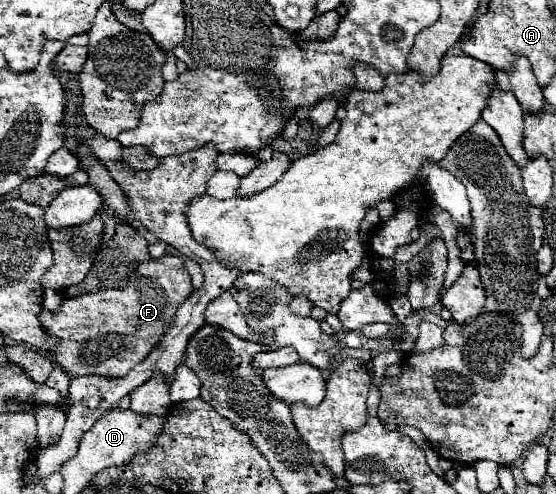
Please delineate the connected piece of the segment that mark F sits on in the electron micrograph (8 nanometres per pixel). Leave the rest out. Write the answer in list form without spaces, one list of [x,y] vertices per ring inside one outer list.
[[[165,252],[157,260],[141,262],[123,288],[101,288],[97,292],[65,298],[55,312],[41,310],[41,328],[59,340],[59,344],[49,350],[49,358],[71,378],[121,378],[141,362],[141,358],[153,350],[157,338],[169,330],[177,306],[191,290],[193,284],[181,258]]]

